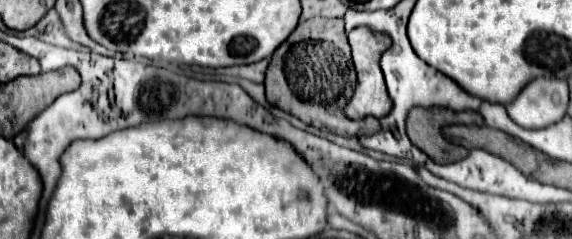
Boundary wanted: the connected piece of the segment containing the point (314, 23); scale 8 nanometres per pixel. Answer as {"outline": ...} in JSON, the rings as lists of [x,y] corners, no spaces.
{"outline":[[[312,17],[300,23],[298,29],[274,51],[264,85],[268,103],[318,129],[342,137],[366,137],[380,131],[380,121],[374,117],[352,121],[344,115],[344,107],[356,89],[356,71],[342,17]]]}

